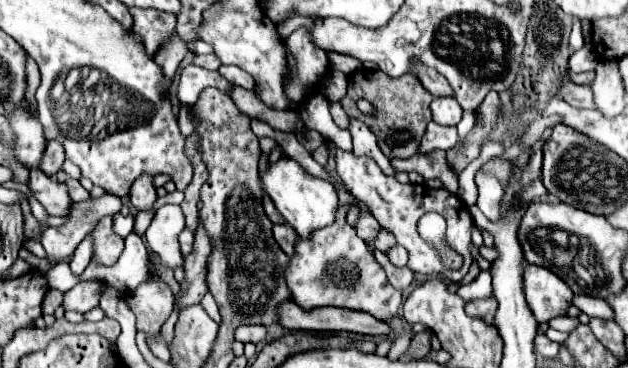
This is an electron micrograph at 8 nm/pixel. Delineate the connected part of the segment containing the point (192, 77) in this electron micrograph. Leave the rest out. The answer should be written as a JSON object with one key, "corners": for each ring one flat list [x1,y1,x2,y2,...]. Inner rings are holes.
{"corners":[[189,64,183,68,181,78,179,78,179,86,177,86,177,100,181,104,195,104,201,90,207,86,215,86,219,90,229,92,229,82,223,80,223,76,219,76,219,72,211,72,205,68,199,68,195,64]]}

